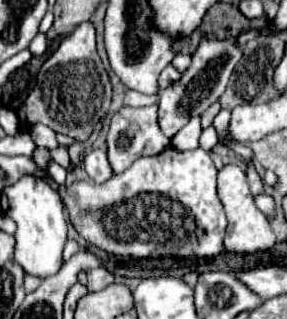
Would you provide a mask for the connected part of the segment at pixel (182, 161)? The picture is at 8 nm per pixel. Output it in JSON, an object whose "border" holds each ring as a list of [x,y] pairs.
{"border":[[[167,149],[153,157],[139,157],[127,171],[113,175],[103,185],[93,181],[77,181],[71,187],[59,187],[55,181],[51,185],[61,193],[61,199],[69,211],[69,219],[77,233],[93,243],[95,247],[121,255],[121,257],[215,257],[225,251],[223,237],[227,217],[223,205],[217,197],[215,187],[217,169],[205,149],[177,151]]]}

